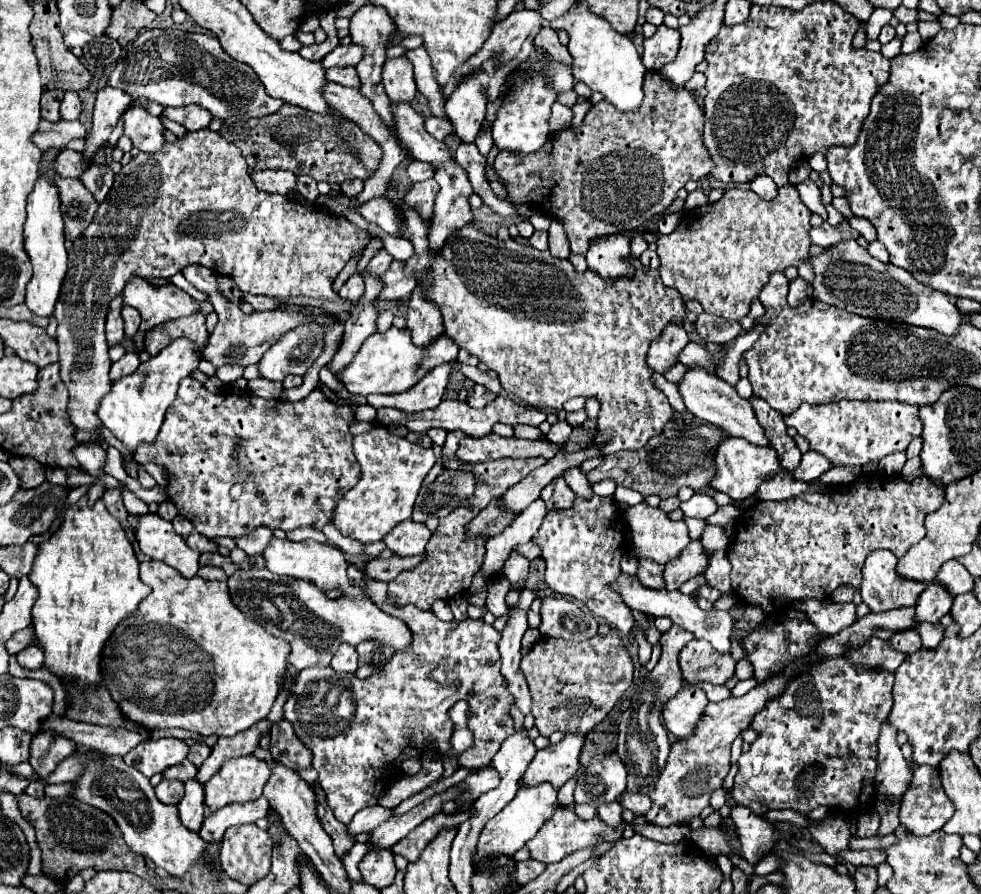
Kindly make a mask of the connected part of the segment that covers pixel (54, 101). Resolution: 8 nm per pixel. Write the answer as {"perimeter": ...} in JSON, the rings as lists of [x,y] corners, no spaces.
{"perimeter":[[[44,90],[42,94],[42,118],[50,120],[50,122],[58,122],[60,120],[60,100],[62,100],[60,90]]]}

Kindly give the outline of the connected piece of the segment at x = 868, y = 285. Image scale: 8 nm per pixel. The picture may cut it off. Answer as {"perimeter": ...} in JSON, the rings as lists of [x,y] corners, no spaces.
{"perimeter":[[[856,240],[838,242],[830,246],[820,256],[812,256],[814,268],[814,298],[848,310],[852,314],[888,322],[904,322],[910,326],[922,326],[938,330],[946,336],[956,336],[958,326],[962,322],[962,314],[956,304],[948,298],[948,294],[940,294],[938,290],[928,290],[928,286],[920,286],[912,274],[884,264],[872,258],[866,248],[862,248]]]}

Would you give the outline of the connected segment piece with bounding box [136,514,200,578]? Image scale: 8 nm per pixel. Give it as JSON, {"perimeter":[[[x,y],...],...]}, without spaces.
{"perimeter":[[[158,514],[138,516],[136,540],[140,550],[152,560],[162,560],[176,568],[184,578],[192,578],[198,572],[200,552],[186,546],[186,542],[174,532],[172,522],[162,520]]]}

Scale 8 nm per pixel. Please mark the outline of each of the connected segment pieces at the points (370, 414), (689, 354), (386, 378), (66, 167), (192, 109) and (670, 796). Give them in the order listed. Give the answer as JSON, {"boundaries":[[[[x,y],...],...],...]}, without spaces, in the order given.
{"boundaries":[[[[365,404],[355,408],[355,419],[357,421],[372,422],[376,420],[377,410]]],[[[688,342],[686,344],[686,348],[678,354],[678,362],[682,362],[684,366],[694,366],[694,364],[700,364],[702,366],[704,364],[706,368],[710,368],[712,374],[716,370],[716,366],[708,358],[708,352],[700,344],[696,344],[696,342]]],[[[388,328],[384,334],[372,334],[362,346],[356,358],[340,372],[336,374],[338,380],[344,384],[344,388],[354,396],[368,396],[368,394],[396,394],[412,388],[420,378],[424,378],[426,372],[436,368],[438,364],[450,362],[458,356],[458,346],[442,334],[426,348],[416,348],[410,340],[408,328]]],[[[66,148],[60,152],[60,158],[56,158],[56,174],[64,176],[64,178],[80,178],[86,168],[88,168],[88,164],[84,166],[80,152]]],[[[182,106],[182,108],[166,108],[164,116],[182,124],[186,130],[200,130],[200,128],[208,128],[208,124],[212,122],[212,114],[208,114],[208,110],[200,108],[200,106]]],[[[786,672],[764,682],[762,686],[752,688],[740,698],[730,696],[718,704],[710,702],[704,710],[704,718],[700,718],[696,724],[696,734],[692,734],[692,738],[672,742],[664,774],[660,774],[660,782],[656,782],[656,790],[650,794],[652,810],[648,810],[644,820],[656,826],[672,826],[678,822],[690,822],[694,816],[700,816],[700,812],[710,804],[710,794],[716,788],[722,788],[722,780],[730,770],[732,742],[744,728],[750,726],[754,714],[764,708],[766,700],[778,696],[788,682],[790,676]]]]}

